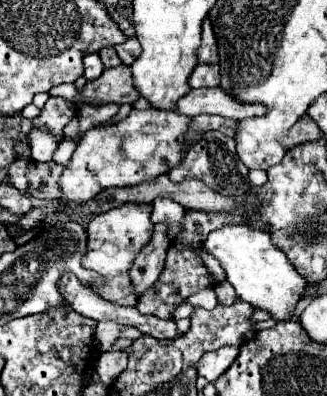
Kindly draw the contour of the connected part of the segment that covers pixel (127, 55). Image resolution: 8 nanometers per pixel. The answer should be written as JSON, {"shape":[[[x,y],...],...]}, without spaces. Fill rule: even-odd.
{"shape":[[[128,38],[124,44],[118,44],[118,46],[114,46],[114,48],[116,48],[122,64],[126,64],[126,66],[132,66],[132,62],[134,62],[134,60],[140,56],[140,52],[142,52],[140,42],[138,42],[136,38]]]}

